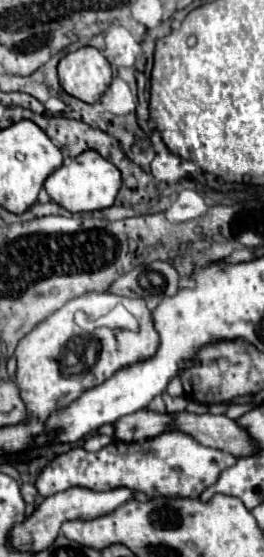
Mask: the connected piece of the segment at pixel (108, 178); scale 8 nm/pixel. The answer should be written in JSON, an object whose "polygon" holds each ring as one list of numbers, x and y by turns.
{"polygon":[[86,150,80,156,72,158,68,164,62,164,44,182,44,188,50,194,52,202,60,204,62,208,66,208,68,212,74,212,74,214,110,208,114,204,114,198,116,198,120,186,122,186,120,170,112,162,102,158,96,150]]}

